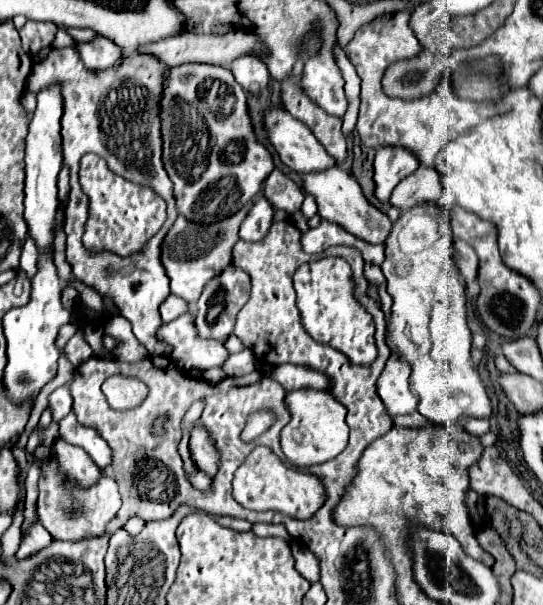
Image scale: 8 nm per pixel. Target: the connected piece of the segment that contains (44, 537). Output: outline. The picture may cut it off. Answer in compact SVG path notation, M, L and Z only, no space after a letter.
M36 522L30 530L28 530L28 534L22 538L22 544L20 544L20 548L18 548L18 552L16 552L16 560L26 560L26 558L30 558L30 556L34 556L34 552L40 552L42 548L46 548L46 546L50 546L50 534L46 532L46 528L40 524L40 522Z

